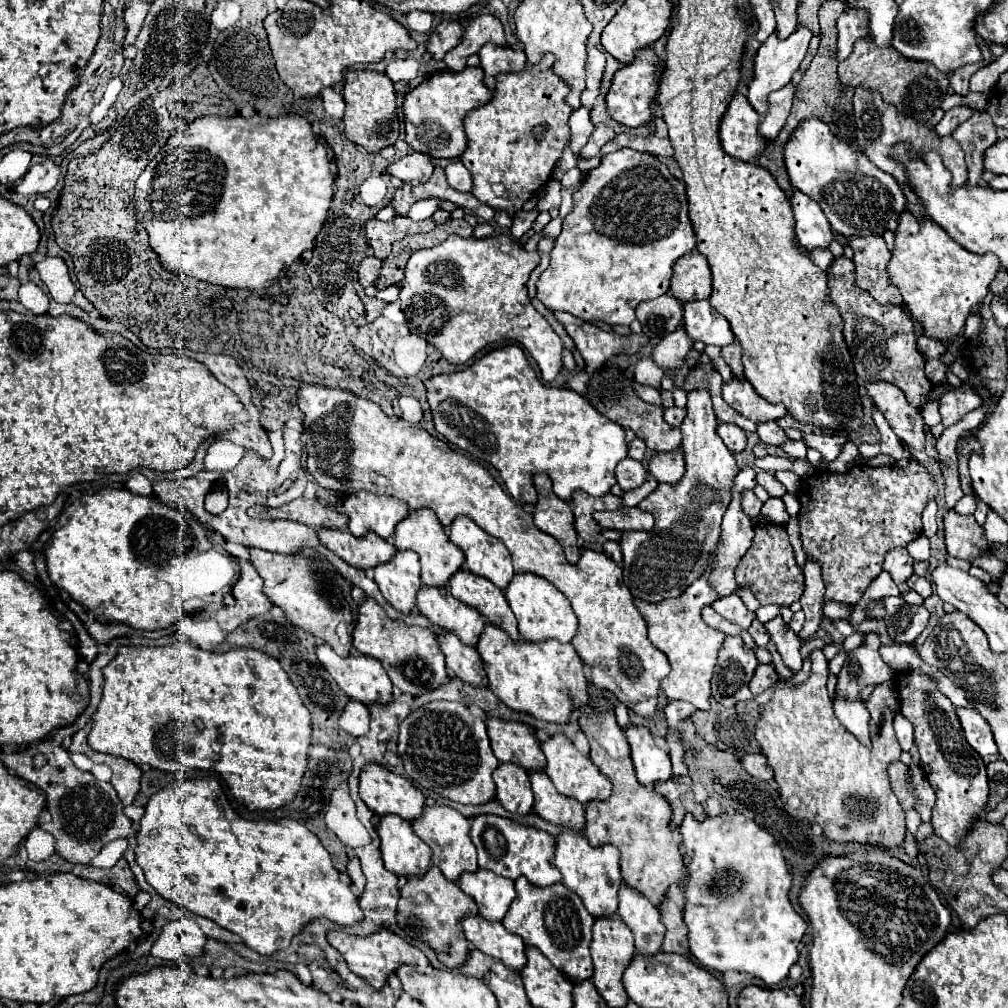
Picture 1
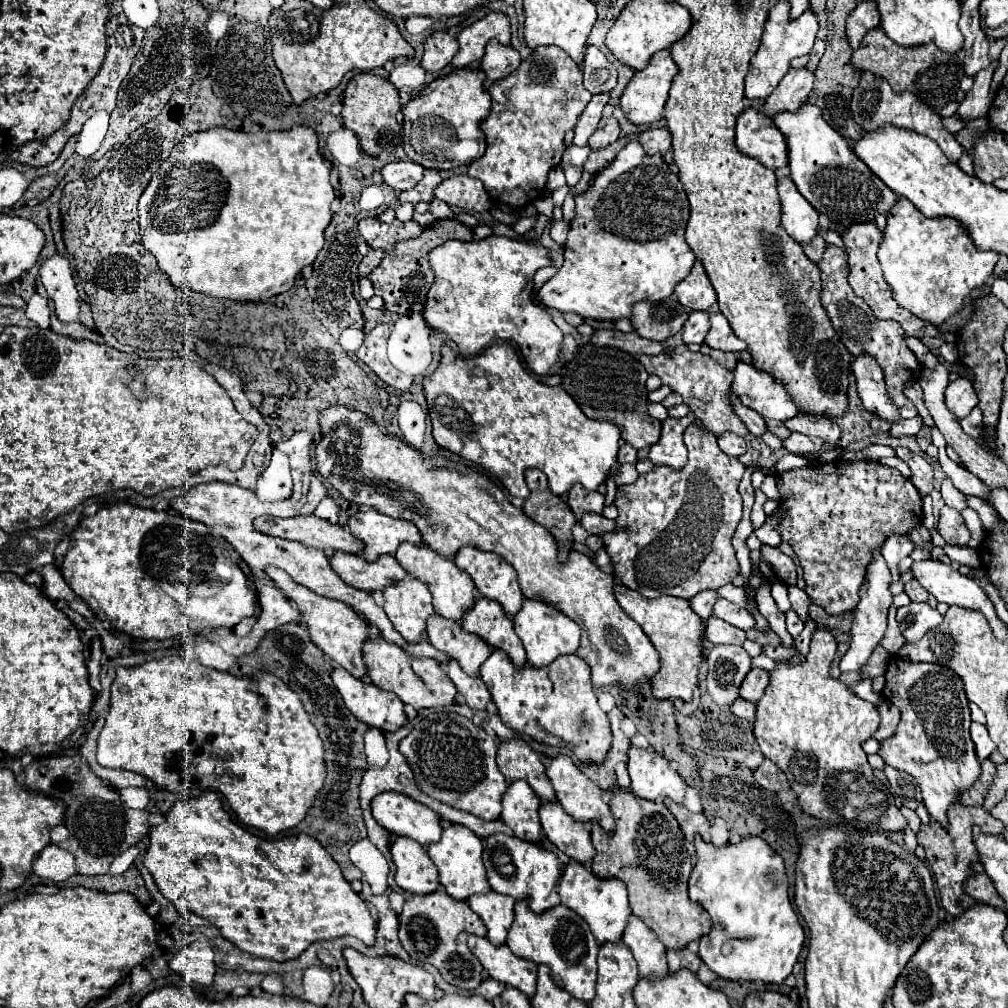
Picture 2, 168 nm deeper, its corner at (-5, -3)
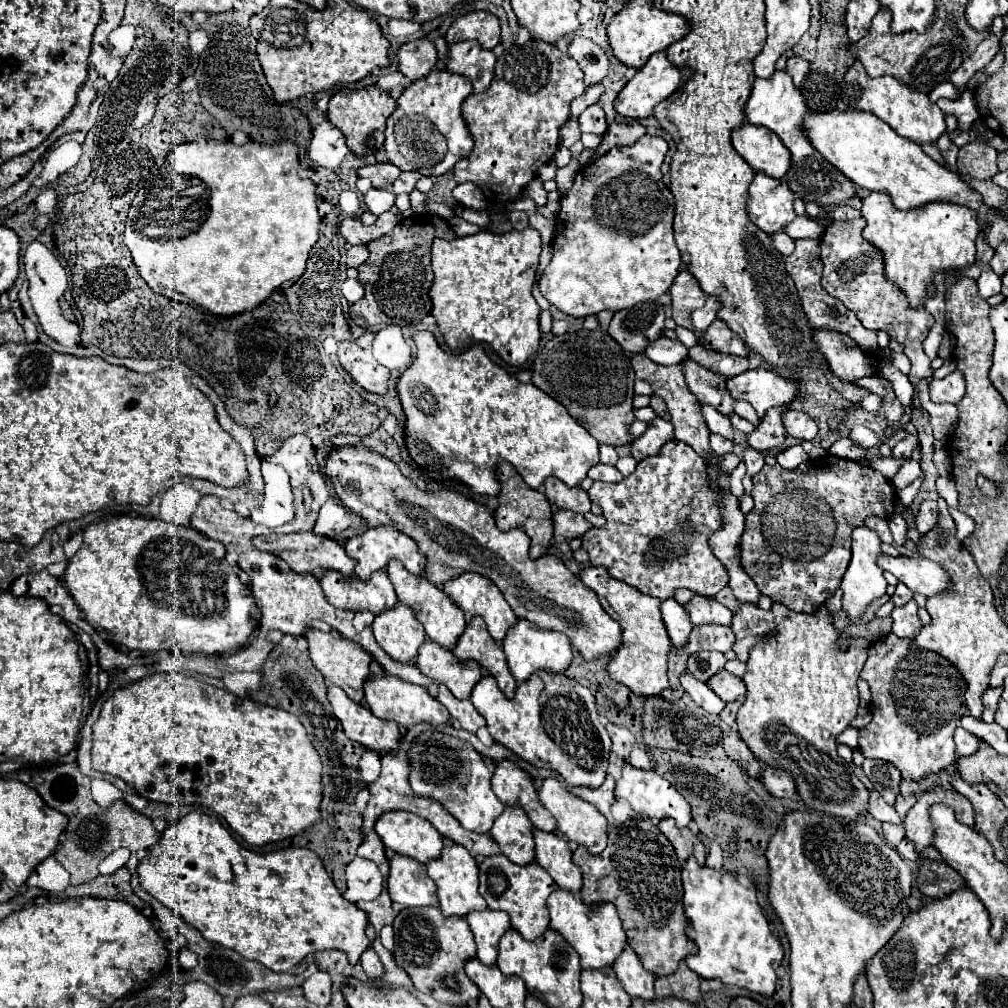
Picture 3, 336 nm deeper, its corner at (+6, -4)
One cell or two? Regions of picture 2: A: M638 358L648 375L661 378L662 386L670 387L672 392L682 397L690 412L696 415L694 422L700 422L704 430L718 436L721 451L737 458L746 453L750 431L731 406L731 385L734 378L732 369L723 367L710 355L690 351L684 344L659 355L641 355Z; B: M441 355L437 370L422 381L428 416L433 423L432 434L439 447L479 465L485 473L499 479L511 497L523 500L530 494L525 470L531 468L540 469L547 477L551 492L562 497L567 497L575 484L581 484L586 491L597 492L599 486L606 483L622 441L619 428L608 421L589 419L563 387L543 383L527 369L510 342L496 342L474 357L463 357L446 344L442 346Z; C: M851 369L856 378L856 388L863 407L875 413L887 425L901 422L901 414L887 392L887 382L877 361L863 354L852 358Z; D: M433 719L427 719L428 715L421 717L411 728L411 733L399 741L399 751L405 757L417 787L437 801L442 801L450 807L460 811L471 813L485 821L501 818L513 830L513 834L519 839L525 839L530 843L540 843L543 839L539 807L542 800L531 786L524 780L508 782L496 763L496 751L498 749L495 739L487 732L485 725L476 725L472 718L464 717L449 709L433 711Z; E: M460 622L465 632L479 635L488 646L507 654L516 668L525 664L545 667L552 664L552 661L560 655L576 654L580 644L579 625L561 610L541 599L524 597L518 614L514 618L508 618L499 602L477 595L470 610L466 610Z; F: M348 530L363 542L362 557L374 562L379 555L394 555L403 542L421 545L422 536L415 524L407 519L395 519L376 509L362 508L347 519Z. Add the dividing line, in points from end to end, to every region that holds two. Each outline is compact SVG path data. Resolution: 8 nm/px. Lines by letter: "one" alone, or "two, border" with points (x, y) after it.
A: two, border (717, 435), (726, 431), (732, 431), (747, 437)
B: one
C: one
D: two, border (508, 782), (501, 796), (500, 817)
E: two, border (512, 618), (514, 630), (524, 648), (527, 663)
F: one

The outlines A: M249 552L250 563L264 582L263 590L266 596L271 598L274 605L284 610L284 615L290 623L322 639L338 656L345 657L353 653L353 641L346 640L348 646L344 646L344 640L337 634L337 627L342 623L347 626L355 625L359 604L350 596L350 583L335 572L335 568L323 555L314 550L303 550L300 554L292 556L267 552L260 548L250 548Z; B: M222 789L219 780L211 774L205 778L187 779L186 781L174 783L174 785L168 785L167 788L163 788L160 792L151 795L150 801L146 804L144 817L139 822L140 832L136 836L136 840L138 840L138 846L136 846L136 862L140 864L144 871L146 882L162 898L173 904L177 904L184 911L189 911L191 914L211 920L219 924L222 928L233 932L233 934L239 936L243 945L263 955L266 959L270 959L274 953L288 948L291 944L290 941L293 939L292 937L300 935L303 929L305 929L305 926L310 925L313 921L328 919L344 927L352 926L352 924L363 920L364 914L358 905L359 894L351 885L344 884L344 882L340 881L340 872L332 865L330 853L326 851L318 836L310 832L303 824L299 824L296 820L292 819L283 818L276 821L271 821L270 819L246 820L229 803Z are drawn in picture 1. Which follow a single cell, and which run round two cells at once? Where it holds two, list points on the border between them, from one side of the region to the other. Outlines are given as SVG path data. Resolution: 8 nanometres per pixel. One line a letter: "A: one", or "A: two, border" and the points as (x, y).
A: one
B: one

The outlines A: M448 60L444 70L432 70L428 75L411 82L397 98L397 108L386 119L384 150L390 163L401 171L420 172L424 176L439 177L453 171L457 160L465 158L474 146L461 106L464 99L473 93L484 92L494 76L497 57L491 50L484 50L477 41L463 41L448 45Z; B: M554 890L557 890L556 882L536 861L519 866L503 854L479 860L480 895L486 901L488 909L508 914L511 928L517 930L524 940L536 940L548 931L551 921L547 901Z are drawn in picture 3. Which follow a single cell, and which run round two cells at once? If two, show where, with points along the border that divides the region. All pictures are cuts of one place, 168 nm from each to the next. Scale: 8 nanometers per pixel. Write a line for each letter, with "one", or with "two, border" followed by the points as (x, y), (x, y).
A: two, border (445, 69), (467, 77), (471, 81), (473, 92)
B: one

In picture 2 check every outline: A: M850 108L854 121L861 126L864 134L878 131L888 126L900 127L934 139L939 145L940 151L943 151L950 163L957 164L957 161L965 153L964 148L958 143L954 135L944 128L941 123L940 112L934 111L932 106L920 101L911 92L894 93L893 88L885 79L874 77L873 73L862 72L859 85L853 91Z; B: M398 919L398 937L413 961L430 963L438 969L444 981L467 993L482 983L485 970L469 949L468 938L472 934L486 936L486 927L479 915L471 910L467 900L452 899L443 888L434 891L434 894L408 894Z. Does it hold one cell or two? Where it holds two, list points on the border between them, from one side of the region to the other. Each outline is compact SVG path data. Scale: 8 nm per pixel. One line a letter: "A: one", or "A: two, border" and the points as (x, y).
A: one
B: one

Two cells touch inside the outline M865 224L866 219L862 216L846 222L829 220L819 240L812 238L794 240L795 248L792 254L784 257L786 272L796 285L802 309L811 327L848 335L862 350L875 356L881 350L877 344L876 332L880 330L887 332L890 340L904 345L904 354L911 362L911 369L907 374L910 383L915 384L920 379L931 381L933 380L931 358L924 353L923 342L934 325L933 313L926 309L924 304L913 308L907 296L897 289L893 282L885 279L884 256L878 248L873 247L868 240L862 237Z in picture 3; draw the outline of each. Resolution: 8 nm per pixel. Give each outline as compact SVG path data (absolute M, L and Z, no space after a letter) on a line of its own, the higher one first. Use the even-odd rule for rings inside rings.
M862 216L849 221L828 221L820 243L820 261L823 264L821 284L828 295L840 300L848 310L856 313L862 326L868 330L884 331L890 340L904 345L904 354L911 362L908 375L910 383L920 379L933 380L931 358L926 356L923 342L926 340L932 325L933 313L924 304L913 308L908 298L893 282L885 279L884 256L862 237L866 219Z
M802 238L794 240L795 248L792 254L784 257L784 264L786 272L794 281L798 297L802 302L802 309L805 316L807 316L809 325L813 328L827 329L834 332L839 332L850 336L862 350L877 356L879 351L879 344L877 344L877 337L875 330L868 330L862 326L862 322L857 318L856 313L848 310L840 300L833 298L825 292L821 284L823 264L820 261L820 243L819 240L812 238Z

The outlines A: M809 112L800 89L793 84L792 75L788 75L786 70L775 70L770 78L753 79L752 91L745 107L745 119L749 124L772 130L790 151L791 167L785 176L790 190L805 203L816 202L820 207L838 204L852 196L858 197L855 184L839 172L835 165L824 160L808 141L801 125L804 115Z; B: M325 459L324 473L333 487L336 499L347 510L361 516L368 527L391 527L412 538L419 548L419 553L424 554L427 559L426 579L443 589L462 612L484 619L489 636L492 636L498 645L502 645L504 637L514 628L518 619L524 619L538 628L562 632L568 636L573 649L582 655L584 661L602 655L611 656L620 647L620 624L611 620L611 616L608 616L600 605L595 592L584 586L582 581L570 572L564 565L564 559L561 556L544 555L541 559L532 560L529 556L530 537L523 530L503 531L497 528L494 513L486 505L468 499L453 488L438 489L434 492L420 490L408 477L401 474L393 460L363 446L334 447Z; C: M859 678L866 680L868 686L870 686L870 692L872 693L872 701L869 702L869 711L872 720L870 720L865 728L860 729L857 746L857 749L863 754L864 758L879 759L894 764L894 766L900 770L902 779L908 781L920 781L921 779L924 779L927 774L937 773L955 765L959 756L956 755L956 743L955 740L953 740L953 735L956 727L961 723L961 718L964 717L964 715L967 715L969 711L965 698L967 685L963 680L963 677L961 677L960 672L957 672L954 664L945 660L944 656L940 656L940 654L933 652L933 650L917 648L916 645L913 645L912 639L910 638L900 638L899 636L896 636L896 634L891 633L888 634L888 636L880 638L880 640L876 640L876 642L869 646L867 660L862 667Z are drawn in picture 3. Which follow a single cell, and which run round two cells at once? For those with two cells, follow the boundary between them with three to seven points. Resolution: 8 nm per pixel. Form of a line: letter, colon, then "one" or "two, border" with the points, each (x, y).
A: one
B: two, border (443, 588), (449, 579), (464, 571), (480, 573), (499, 589), (511, 611), (519, 618)
C: one

